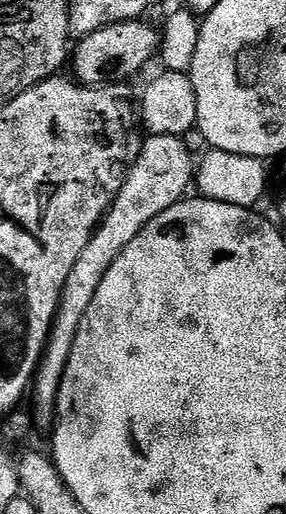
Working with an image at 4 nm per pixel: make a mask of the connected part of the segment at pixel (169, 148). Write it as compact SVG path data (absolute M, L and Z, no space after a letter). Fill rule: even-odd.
M149 135L148 141L140 148L132 169L127 169L120 185L120 193L114 198L111 208L104 214L99 228L93 232L86 250L78 262L74 262L74 270L70 270L70 278L66 278L64 293L60 296L60 306L56 309L56 319L52 322L52 330L46 345L49 356L67 358L72 353L72 344L80 329L82 318L90 310L90 302L94 302L94 294L98 294L99 277L114 266L114 258L138 238L138 234L158 214L170 210L170 206L179 204L189 195L194 184L194 156L188 153L185 141L179 136Z

